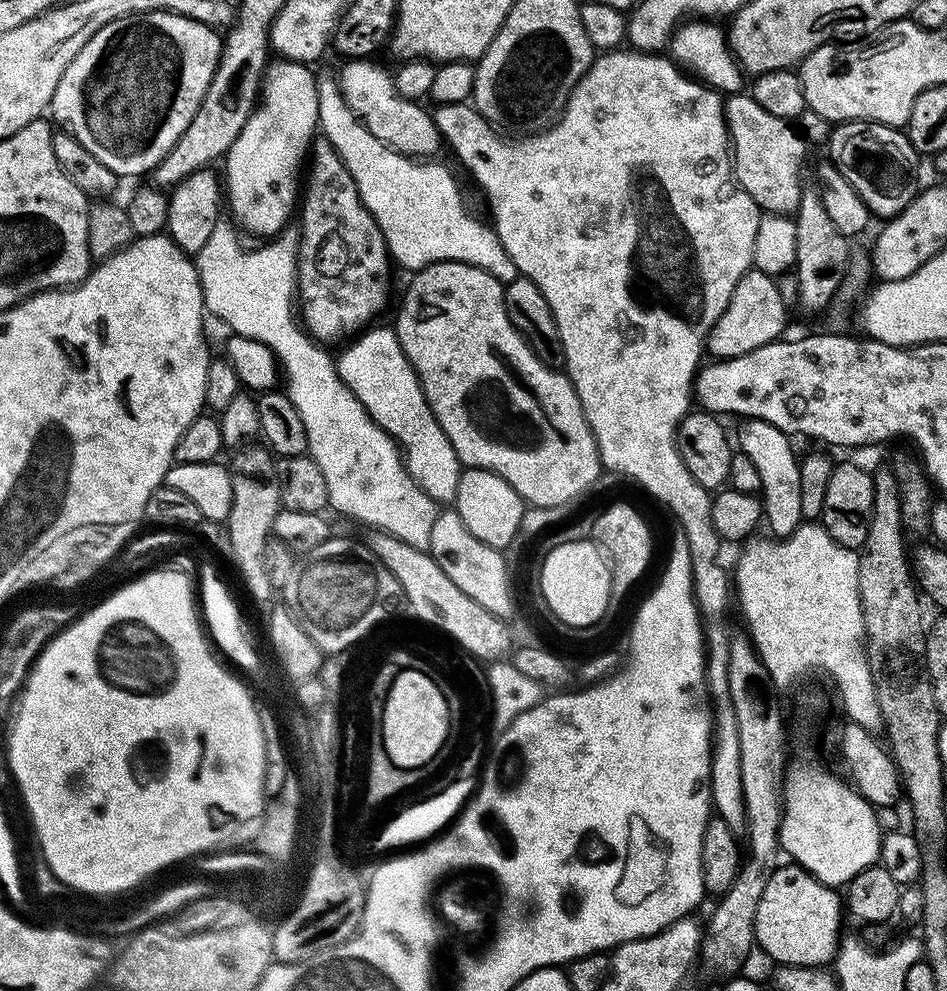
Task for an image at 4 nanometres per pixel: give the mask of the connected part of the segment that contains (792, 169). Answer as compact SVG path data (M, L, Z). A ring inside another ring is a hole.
M751 94L729 95L724 121L728 124L732 167L740 188L765 213L795 213L803 194L800 179L804 176L804 140L791 128L793 125L764 110Z

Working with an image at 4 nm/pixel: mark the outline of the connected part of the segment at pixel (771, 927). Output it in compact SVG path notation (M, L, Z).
M795 862L785 863L776 869L776 873L772 875L770 882L766 882L766 890L762 890L762 898L758 902L756 944L759 951L761 948L769 956L769 961L778 964L831 965L836 959L836 950L839 948L842 939L840 912L842 916L842 896L835 887L823 884Z

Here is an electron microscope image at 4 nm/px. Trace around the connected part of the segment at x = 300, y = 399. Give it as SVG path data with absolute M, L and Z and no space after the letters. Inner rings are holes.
M227 222L216 224L214 234L210 234L210 242L206 242L206 246L195 253L194 263L200 274L205 309L211 315L213 312L222 323L229 324L235 335L270 346L282 373L283 383L284 380L288 383L288 397L294 402L298 414L302 414L302 426L306 426L308 439L307 455L318 462L318 470L322 470L322 475L326 477L331 507L336 507L342 515L349 516L352 520L369 524L369 529L385 532L406 542L406 546L427 550L430 546L430 530L434 530L438 515L437 501L430 499L417 486L416 479L409 474L408 466L404 463L399 444L370 418L362 402L354 398L354 394L336 373L333 357L328 357L329 349L313 340L298 319L294 307L298 300L297 237L280 234L267 242L257 243L260 244L257 248L247 248L240 241L241 233L233 228Z

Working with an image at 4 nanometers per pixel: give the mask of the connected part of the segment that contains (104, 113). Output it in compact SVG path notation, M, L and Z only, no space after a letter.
M151 12L118 18L110 22L110 26L102 26L102 30L78 50L70 66L66 66L58 90L54 90L51 115L56 115L55 123L71 132L73 138L82 142L82 146L117 177L151 173L162 158L170 154L178 138L182 138L186 126L190 126L214 78L221 51L222 36L217 29L178 14Z

